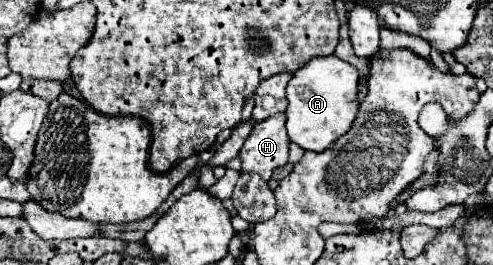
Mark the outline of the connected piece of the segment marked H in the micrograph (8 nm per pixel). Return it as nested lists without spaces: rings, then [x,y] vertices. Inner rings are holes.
[[[275,114],[257,122],[239,152],[241,172],[257,172],[269,182],[273,170],[287,164],[289,144],[285,114]]]

